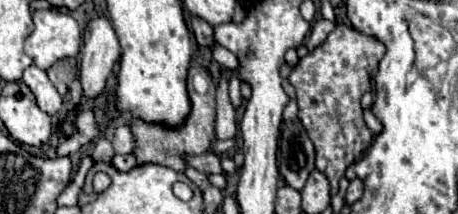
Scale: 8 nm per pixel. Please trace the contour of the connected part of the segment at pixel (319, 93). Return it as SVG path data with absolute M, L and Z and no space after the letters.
M339 23L323 45L299 59L289 75L289 83L297 93L299 119L315 145L317 169L325 173L331 183L331 195L337 193L339 179L345 177L347 167L359 161L371 147L373 133L363 121L361 97L371 89L369 71L377 67L383 53L385 45L379 39Z

